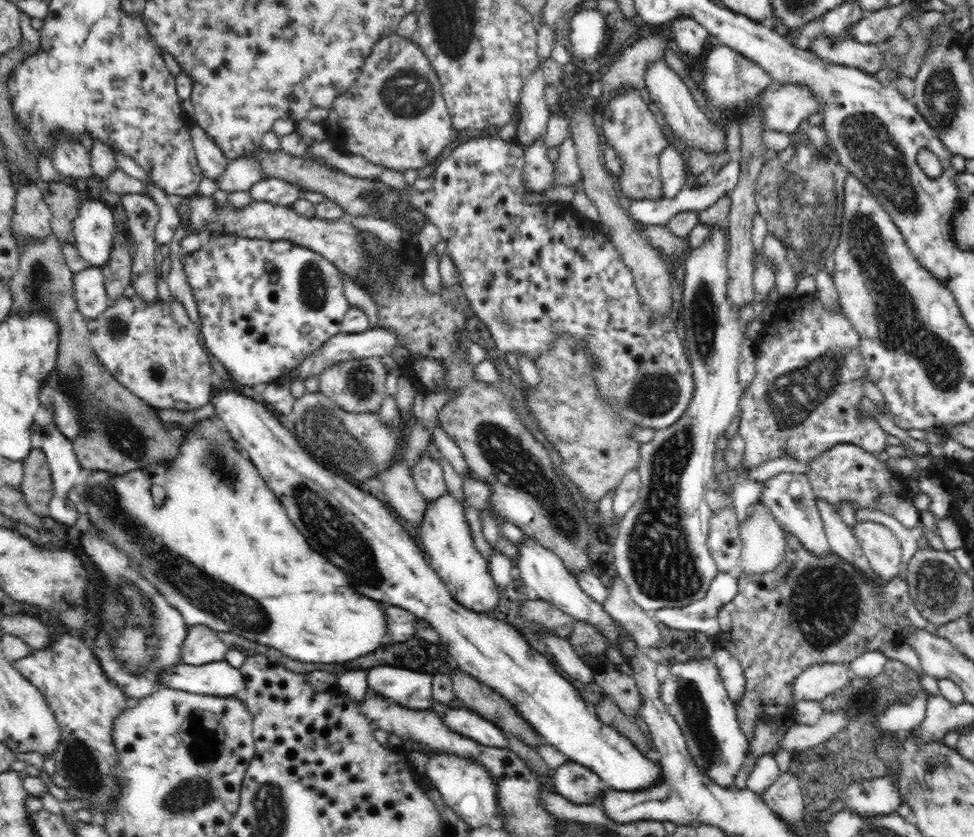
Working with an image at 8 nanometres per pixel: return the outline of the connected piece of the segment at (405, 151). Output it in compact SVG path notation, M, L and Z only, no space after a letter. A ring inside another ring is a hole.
M397 32L384 35L371 52L351 88L335 98L325 117L330 120L332 130L336 136L340 136L344 148L351 154L359 154L374 164L401 173L422 168L432 162L456 137L442 95L440 79L423 51L412 39L402 37Z

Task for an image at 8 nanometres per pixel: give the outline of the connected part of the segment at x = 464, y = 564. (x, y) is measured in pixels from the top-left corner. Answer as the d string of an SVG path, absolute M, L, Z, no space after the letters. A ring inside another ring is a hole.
M450 491L426 503L418 533L430 554L432 569L446 583L448 591L458 603L476 612L489 614L496 610L500 590L491 577L486 559L474 545L475 539L466 521L462 503Z

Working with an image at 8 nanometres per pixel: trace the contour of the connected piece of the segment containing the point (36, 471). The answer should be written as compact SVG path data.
M33 446L26 460L21 462L24 469L22 484L18 487L31 511L40 517L48 516L49 502L53 495L53 480L47 457Z

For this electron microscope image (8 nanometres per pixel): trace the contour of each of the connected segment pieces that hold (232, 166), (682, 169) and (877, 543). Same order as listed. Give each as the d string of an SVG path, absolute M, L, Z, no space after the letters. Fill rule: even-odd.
M246 155L230 160L226 170L219 176L217 186L226 193L249 191L253 184L264 179L262 167L256 157Z
M669 145L663 148L658 163L665 198L675 198L683 186L693 187L693 179L686 170L686 164L675 149Z
M856 521L851 532L864 551L869 567L880 580L887 581L898 575L902 558L900 542L884 524Z

